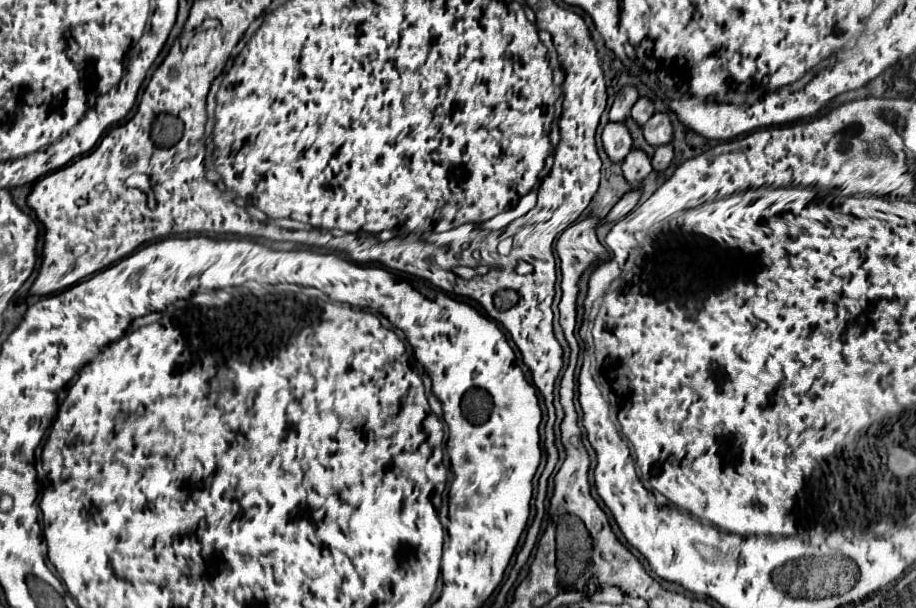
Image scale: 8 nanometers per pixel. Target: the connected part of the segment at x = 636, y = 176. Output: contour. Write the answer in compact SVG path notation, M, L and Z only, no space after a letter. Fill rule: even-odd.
M631 150L631 154L627 156L627 160L623 162L623 176L627 180L627 184L633 188L635 184L643 182L647 178L647 174L651 172L651 160L645 152L641 150Z

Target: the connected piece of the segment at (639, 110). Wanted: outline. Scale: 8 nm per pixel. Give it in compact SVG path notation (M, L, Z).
M639 98L637 100L637 104L633 106L633 110L631 110L631 118L639 124L639 126L643 126L651 116L653 116L653 102L651 100L647 100L647 98Z

